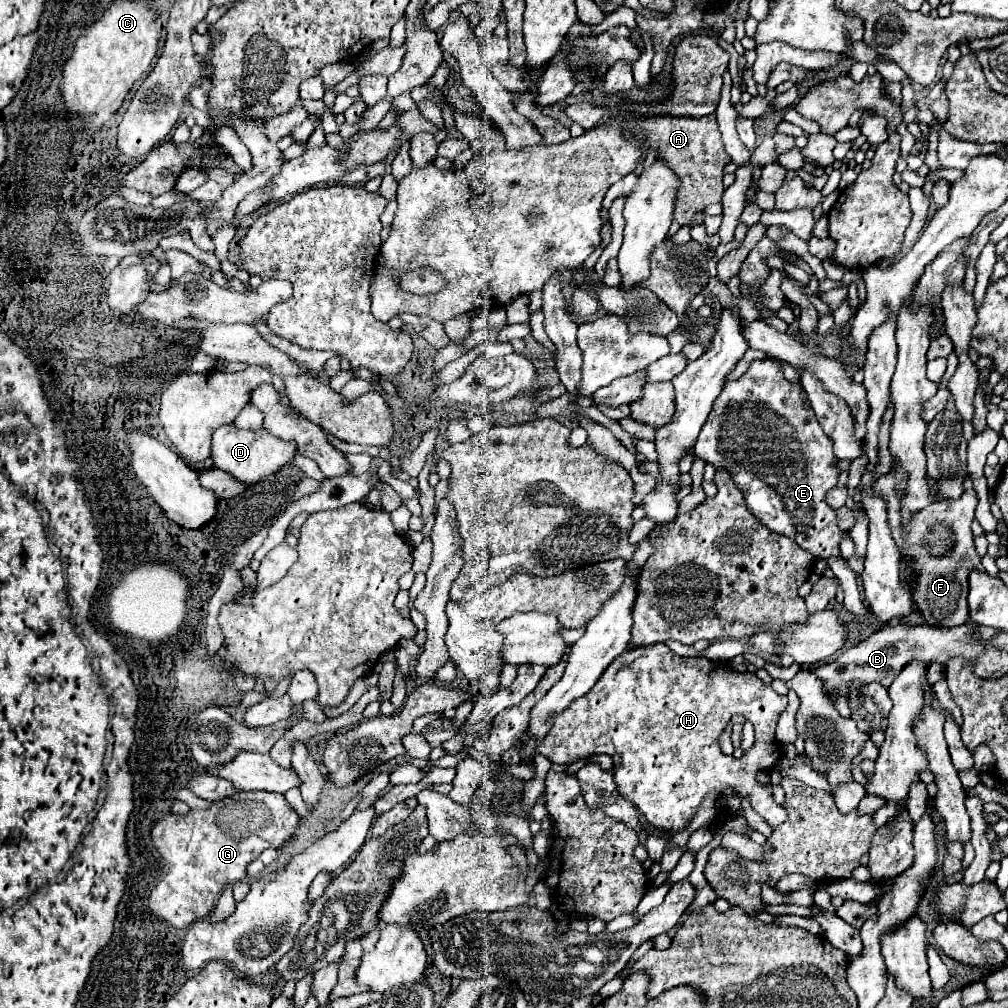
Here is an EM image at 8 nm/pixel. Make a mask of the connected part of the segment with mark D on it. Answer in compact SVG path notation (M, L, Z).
M222 425L212 435L212 461L214 467L230 473L236 481L242 481L246 485L260 483L268 475L276 473L284 463L288 463L294 455L296 447L288 441L282 441L278 437L272 437L266 429L258 431L242 431L234 425Z

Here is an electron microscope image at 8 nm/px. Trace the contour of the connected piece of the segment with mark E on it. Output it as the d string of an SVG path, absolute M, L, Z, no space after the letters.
M752 361L748 373L736 381L728 381L714 401L712 415L702 427L696 441L696 457L712 463L716 469L724 467L732 473L732 479L746 495L748 511L758 517L768 529L796 539L796 543L808 549L814 557L826 559L840 555L838 545L844 531L836 523L836 511L824 501L826 493L836 487L838 469L834 467L832 441L820 429L816 415L800 399L800 385L790 383L776 361Z

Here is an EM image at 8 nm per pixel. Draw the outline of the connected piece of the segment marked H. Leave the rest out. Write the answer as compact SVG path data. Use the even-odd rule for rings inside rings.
M652 643L652 645L644 645L644 647L636 647L636 649L624 651L620 657L616 657L616 661L612 661L612 665L602 673L600 681L596 683L596 689L590 689L584 697L578 697L576 701L572 701L572 705L568 705L568 709L566 709L564 713L560 713L560 717L556 717L556 721L552 723L552 729L550 729L548 737L540 743L540 753L546 755L546 757L550 757L552 763L562 763L562 765L576 763L578 759L588 757L588 755L596 755L596 753L606 753L606 755L610 755L612 761L614 761L614 783L616 783L620 795L622 795L624 799L632 801L652 827L664 829L664 831L670 833L670 835L682 833L682 831L686 831L686 829L690 827L692 817L698 813L698 807L700 807L700 803L704 801L704 797L706 797L708 793L718 791L718 793L722 795L722 793L728 791L728 789L732 789L732 791L740 797L740 801L742 801L742 799L748 799L750 805L752 805L752 809L754 809L772 829L776 829L778 825L782 825L782 823L788 819L788 813L786 813L786 809L784 809L782 805L778 805L778 803L774 801L774 797L772 797L772 787L770 787L770 785L762 785L762 783L758 781L758 773L764 771L764 769L770 769L774 763L782 761L782 757L784 757L784 755L782 755L782 753L784 753L782 745L776 745L774 729L776 729L776 723L778 723L778 719L780 719L780 713L784 713L786 707L788 707L788 697L786 697L786 695L778 695L770 685L762 683L754 673L738 673L738 671L730 669L728 665L718 663L718 661L712 661L712 659L706 659L706 657L680 657L680 655L672 653L672 651L668 649L668 645L664 645L664 643ZM738 713L744 715L746 721L750 721L750 723L754 725L754 731L756 731L756 743L754 743L748 751L744 751L744 755L742 755L740 759L736 759L736 757L732 757L732 755L726 755L726 753L722 753L722 749L720 749L720 735L722 735L722 731L726 729L728 721L730 721L734 715L738 715Z

